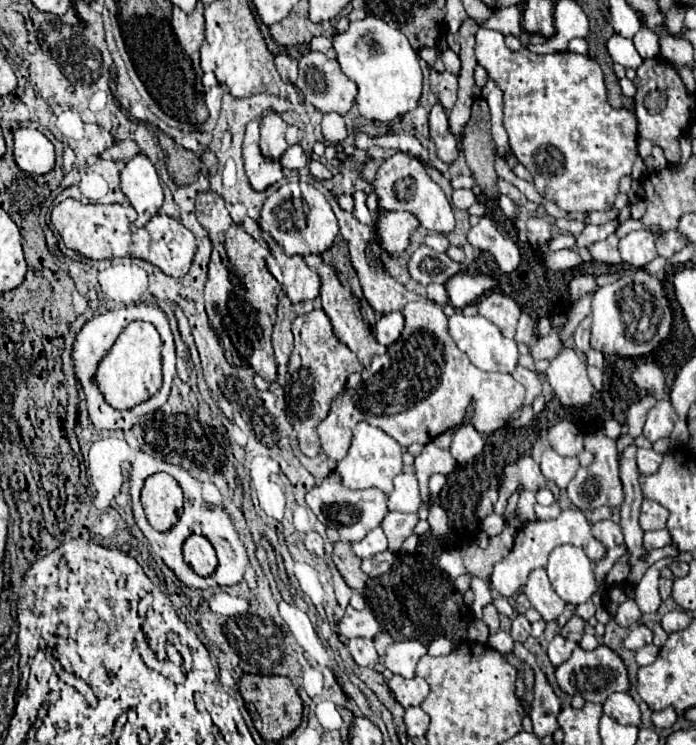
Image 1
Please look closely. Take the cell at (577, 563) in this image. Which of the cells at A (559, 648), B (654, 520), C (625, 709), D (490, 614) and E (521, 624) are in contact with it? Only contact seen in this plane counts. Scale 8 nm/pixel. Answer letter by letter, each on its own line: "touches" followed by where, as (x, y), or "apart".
A: apart
B: apart
C: apart
D: apart
E: apart

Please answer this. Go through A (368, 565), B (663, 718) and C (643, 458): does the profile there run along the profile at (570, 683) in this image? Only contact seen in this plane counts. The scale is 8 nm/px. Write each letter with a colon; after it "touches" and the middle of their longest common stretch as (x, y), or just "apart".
A: apart
B: apart
C: apart

